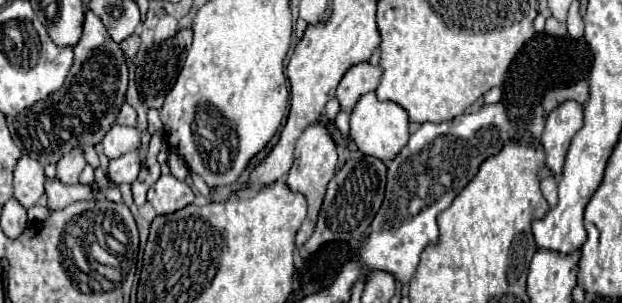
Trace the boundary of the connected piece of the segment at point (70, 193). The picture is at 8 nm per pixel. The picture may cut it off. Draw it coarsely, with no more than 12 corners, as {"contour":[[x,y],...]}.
{"contour":[[45,181],[49,211],[95,197],[89,185]]}

